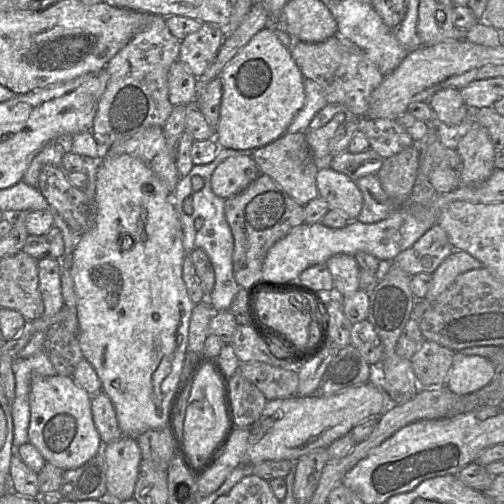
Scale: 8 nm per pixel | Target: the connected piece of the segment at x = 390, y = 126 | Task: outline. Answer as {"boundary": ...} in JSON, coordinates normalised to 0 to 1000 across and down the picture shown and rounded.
{"boundary":[[[720,234],[716,260],[728,272],[734,296],[766,315],[825,286],[792,236]]]}

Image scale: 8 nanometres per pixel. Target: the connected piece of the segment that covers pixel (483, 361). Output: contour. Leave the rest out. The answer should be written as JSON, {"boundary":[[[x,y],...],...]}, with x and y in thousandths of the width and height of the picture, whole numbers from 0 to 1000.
{"boundary":[[[903,700],[883,766],[905,784],[919,786],[956,772],[982,748],[984,728],[970,712]]]}

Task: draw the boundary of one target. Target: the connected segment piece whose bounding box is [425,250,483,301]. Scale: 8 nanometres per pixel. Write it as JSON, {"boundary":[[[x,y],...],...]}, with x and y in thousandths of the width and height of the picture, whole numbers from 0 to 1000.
{"boundary":[[[903,496],[857,542],[857,563],[843,593],[847,597],[865,593],[911,546],[956,530],[958,526],[929,502]]]}

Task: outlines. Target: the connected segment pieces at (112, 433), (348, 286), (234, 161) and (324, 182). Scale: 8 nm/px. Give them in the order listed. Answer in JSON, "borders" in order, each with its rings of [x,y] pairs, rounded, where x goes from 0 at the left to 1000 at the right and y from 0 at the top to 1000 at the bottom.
{"borders":[[[[204,776],[183,786],[181,815],[204,885],[242,867],[244,861],[232,835],[226,804]]],[[[673,504],[645,522],[663,562],[661,581],[673,589],[694,585],[712,575],[714,530],[702,508]]],[[[498,308],[454,312],[423,339],[419,375],[431,391],[448,397],[488,375],[516,345]]],[[[655,331],[635,333],[627,349],[627,365],[633,389],[653,407],[655,415],[673,419],[692,438],[708,437],[720,411],[720,387],[704,359],[681,343],[669,341]]]]}

